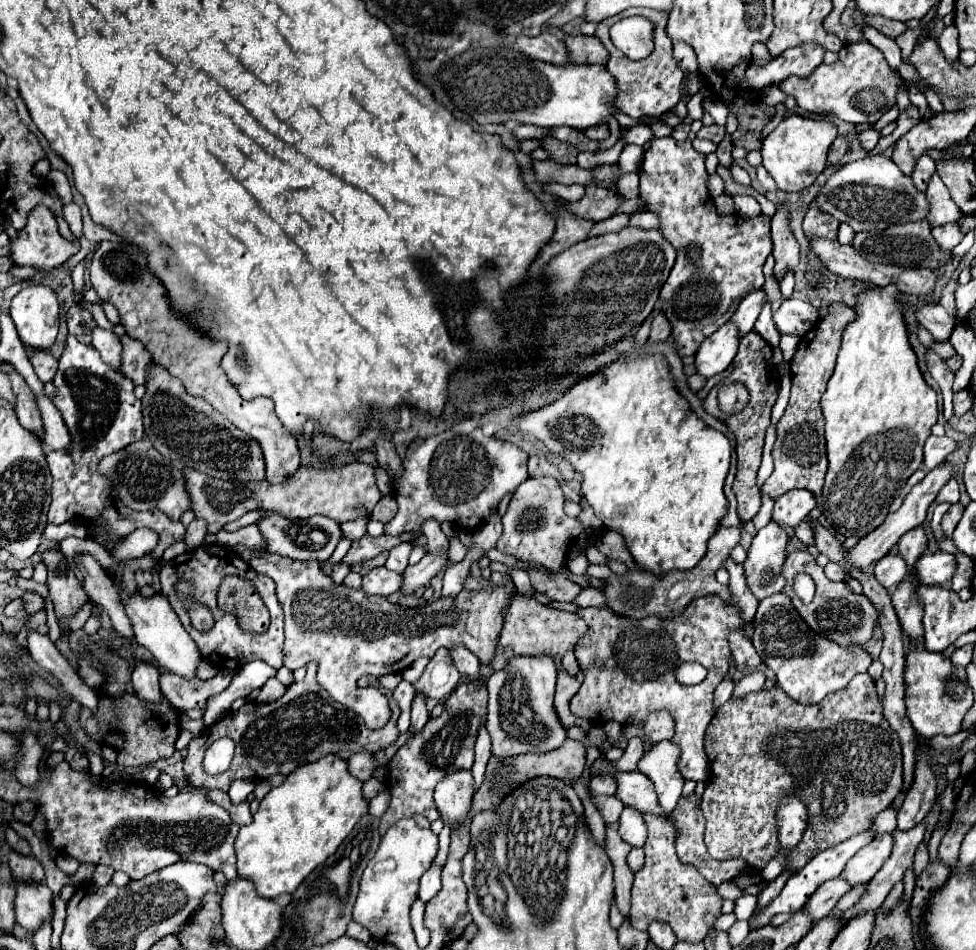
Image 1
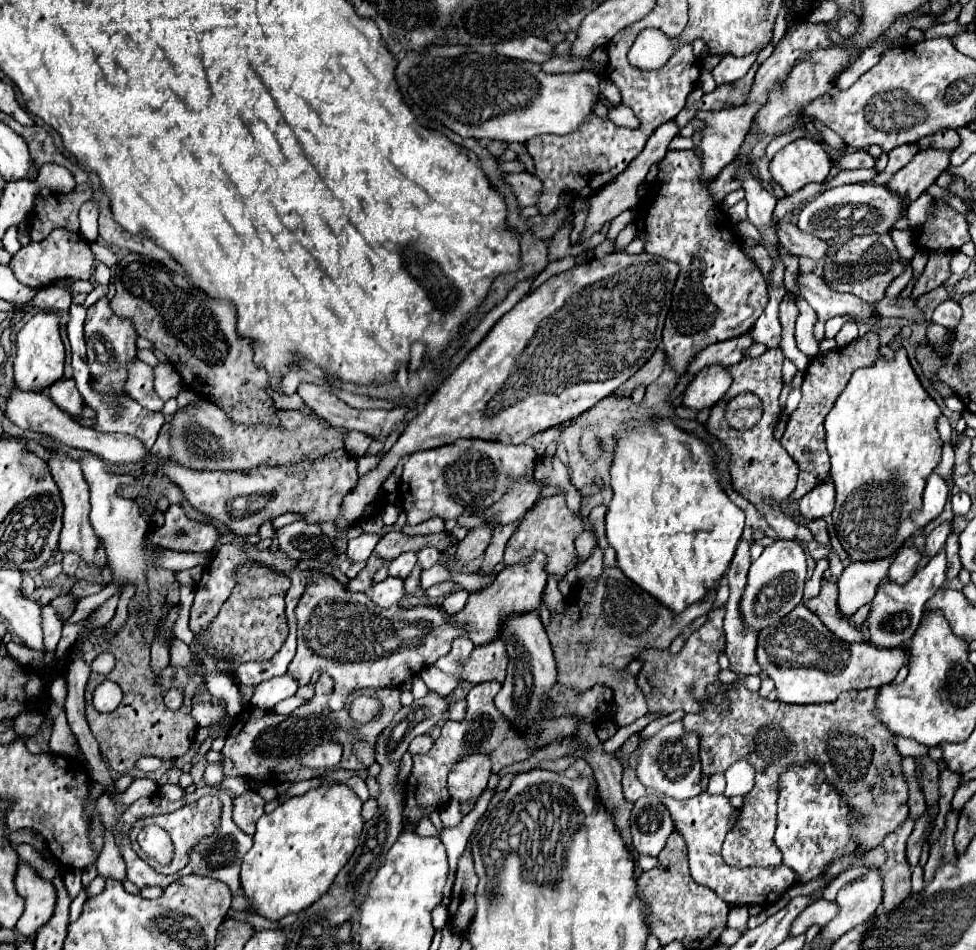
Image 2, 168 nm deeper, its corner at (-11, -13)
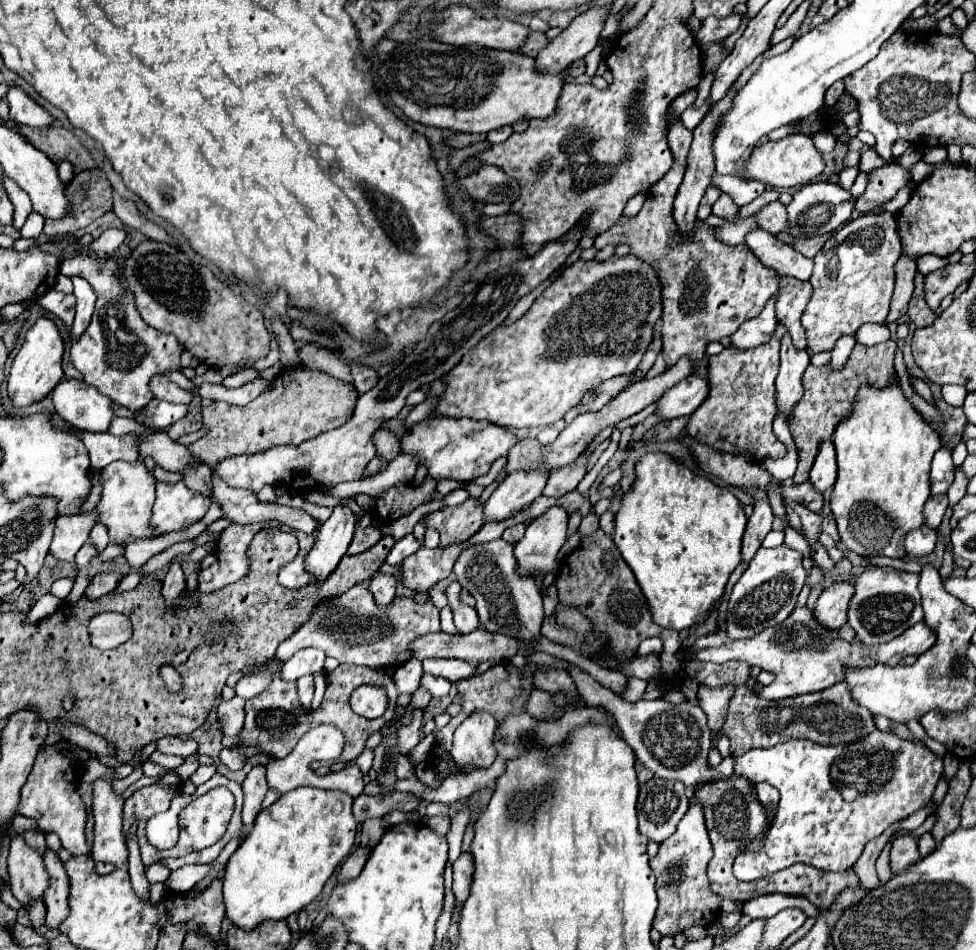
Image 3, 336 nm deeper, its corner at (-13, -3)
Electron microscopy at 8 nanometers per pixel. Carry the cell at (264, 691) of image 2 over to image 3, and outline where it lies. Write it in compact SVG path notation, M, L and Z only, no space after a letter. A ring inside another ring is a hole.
M304 648L302 652L296 652L280 670L280 678L284 682L294 682L306 674L314 674L324 670L324 652L318 652L318 648Z

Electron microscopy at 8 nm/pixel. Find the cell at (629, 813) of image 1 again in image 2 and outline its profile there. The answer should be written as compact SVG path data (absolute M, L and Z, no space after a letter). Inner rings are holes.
M648 792L634 804L630 812L630 834L638 854L658 856L672 832L674 822L668 810L664 810L660 796Z

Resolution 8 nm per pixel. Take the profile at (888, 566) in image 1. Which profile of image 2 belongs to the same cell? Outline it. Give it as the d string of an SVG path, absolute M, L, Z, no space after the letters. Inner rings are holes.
M910 544L900 548L896 558L890 564L890 580L896 584L908 582L916 574L920 560L922 560L922 552L916 546Z

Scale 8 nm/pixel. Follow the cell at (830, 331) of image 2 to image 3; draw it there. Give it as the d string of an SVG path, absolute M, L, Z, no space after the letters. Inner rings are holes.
M868 214L856 220L850 220L842 226L832 238L826 240L822 250L814 258L814 276L810 278L814 286L814 296L806 306L802 316L802 326L808 336L808 352L816 354L820 350L832 350L834 342L844 334L854 334L862 324L874 322L884 324L890 308L890 286L894 284L894 264L898 262L898 232L894 214Z

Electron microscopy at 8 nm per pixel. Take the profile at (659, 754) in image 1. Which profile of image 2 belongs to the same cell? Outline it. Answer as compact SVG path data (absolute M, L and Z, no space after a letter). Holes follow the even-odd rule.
M670 722L666 724L660 732L656 732L650 738L638 740L640 756L638 756L638 766L636 774L638 780L646 786L652 788L658 794L670 796L670 798L694 798L702 792L702 770L700 770L700 740L696 732L686 732L684 722Z

